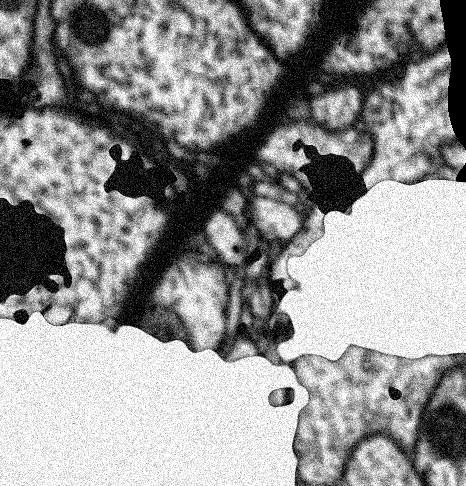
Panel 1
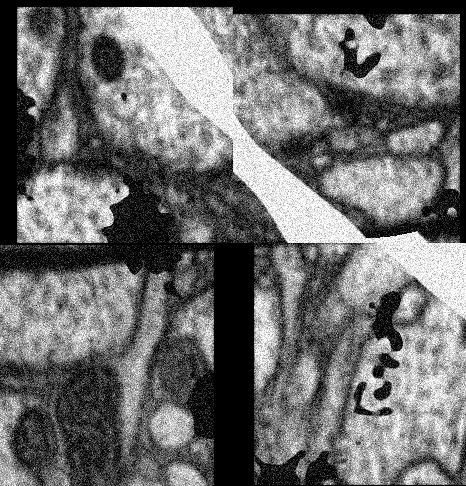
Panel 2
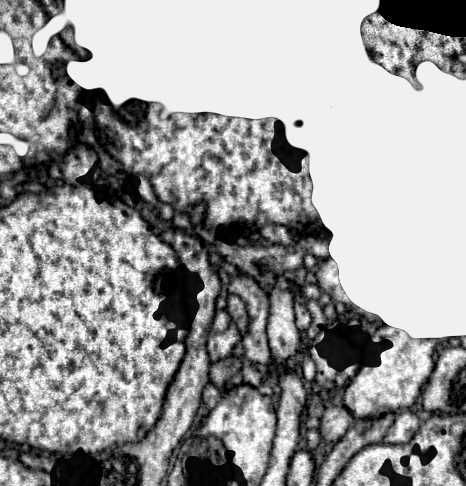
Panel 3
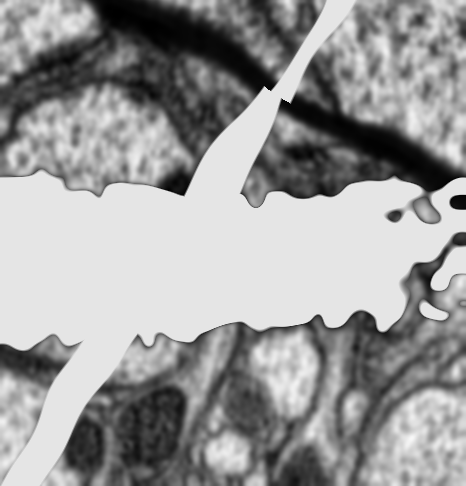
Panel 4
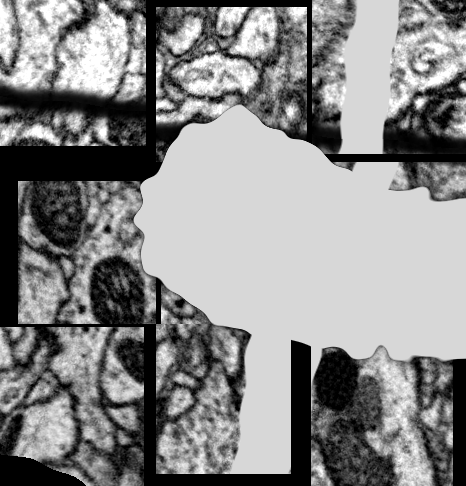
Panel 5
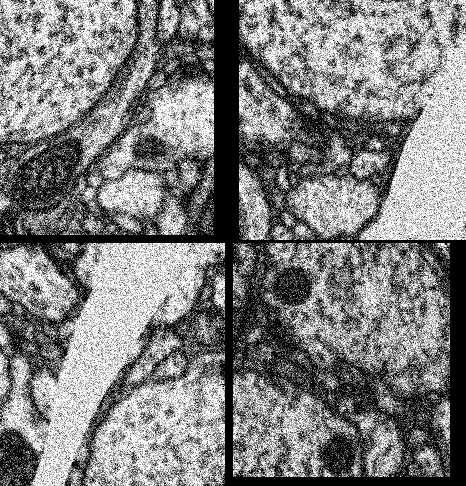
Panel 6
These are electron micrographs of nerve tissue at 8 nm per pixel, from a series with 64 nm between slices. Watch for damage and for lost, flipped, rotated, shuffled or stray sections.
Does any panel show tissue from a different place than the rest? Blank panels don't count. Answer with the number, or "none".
5

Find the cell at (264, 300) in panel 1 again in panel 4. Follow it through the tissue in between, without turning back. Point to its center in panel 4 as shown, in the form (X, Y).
(399, 355)

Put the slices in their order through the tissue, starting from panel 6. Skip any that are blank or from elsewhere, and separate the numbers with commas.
6, 4, 3, 2, 1

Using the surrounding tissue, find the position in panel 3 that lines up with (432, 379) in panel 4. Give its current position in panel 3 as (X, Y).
(378, 437)

